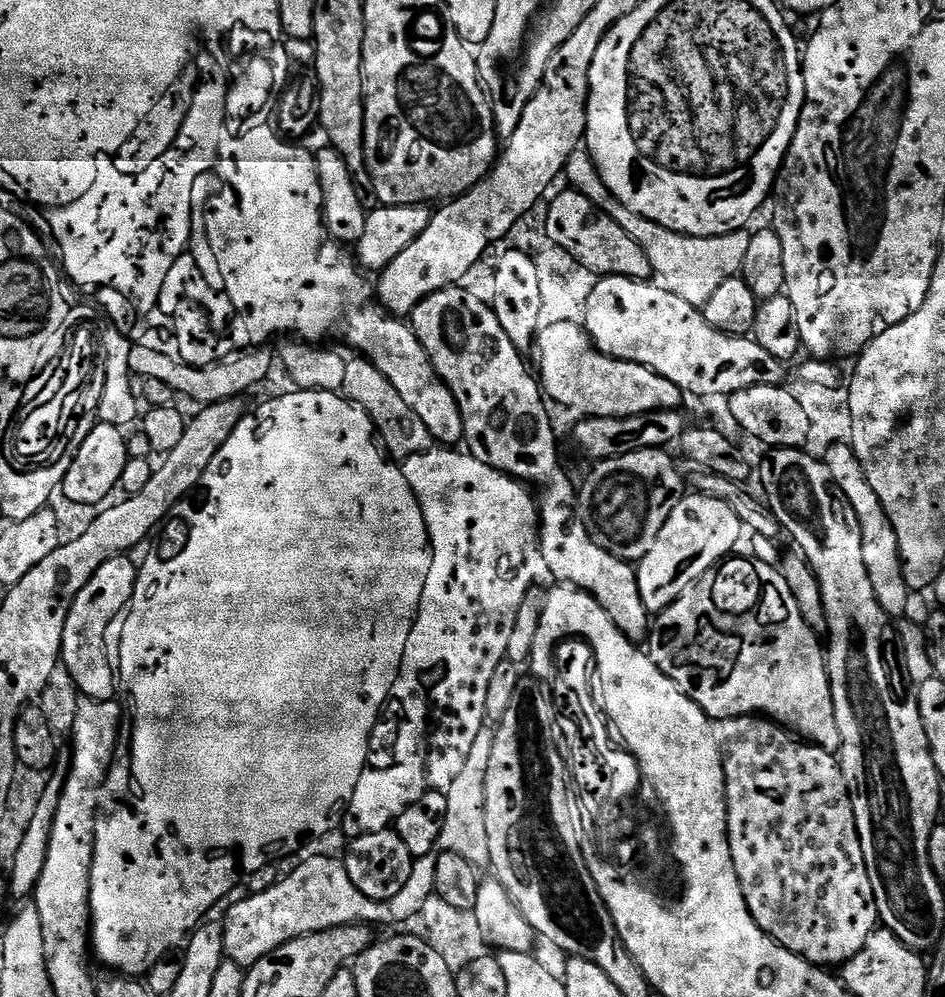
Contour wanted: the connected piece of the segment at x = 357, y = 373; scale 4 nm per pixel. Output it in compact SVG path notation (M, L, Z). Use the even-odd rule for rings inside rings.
M352 358L348 361L348 373L346 374L344 388L347 395L355 400L361 408L366 409L369 416L372 417L379 439L389 449L392 447L394 451L400 452L399 454L422 452L426 448L433 447L432 436L434 437L434 432L427 419L414 406L414 409L410 406L407 398L384 374L383 370L374 365L377 363L368 358L356 359L360 360Z

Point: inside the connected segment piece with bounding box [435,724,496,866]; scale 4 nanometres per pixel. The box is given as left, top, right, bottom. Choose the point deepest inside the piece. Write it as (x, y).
(463, 829)

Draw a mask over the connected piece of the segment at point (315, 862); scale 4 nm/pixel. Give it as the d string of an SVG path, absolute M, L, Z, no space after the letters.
M312 856L304 860L289 876L281 878L277 884L240 900L228 912L228 920L223 921L224 926L224 954L227 959L235 960L241 966L251 966L263 956L268 956L278 946L290 942L307 932L321 932L327 928L337 928L343 924L357 922L373 922L372 920L385 920L390 917L391 910L387 903L372 902L371 895L360 892L352 881L348 872L348 865L342 859L335 860L332 856Z

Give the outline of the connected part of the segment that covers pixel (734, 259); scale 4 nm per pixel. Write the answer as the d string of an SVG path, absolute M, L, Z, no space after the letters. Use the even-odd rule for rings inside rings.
M655 225L653 229L648 254L661 263L663 283L697 306L706 300L711 301L722 282L743 269L753 237L744 228L720 236L689 236L665 225Z

